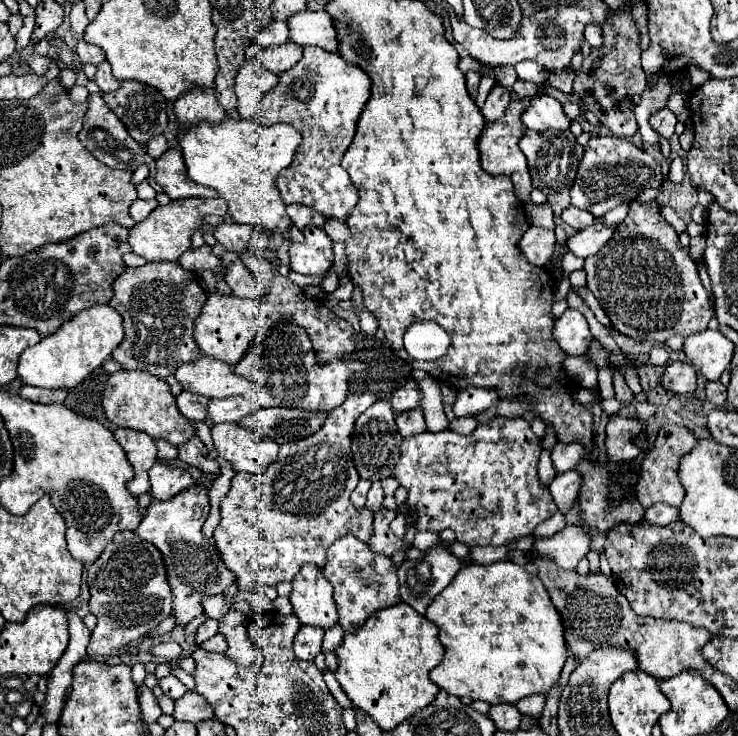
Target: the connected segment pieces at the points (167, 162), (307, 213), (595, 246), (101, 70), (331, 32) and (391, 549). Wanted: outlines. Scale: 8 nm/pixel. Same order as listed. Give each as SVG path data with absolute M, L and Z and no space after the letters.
M180 148L166 150L156 160L156 184L172 198L216 198L216 192L208 186L200 186L192 182L186 174L186 164Z
M290 204L286 206L286 214L290 216L292 224L300 230L304 230L304 226L308 224L314 224L314 226L324 226L326 218L322 214L318 214L316 210L308 208L308 206L296 206L296 204Z
M596 220L596 224L592 224L590 228L584 228L568 238L568 250L574 252L574 256L588 258L596 254L608 242L608 238L612 238L614 232L616 226L604 226L600 220Z
M104 60L102 64L98 64L98 72L96 72L94 82L98 84L100 92L114 92L114 90L120 86L120 82L118 82L118 80L112 76L110 64L108 64L106 60Z
M306 10L300 14L294 14L288 20L290 26L290 40L300 46L320 46L328 52L338 50L338 34L334 20L328 12L318 10Z
M380 508L378 512L374 512L374 534L368 540L368 548L384 554L384 556L392 556L398 550L410 550L412 544L406 542L404 538L398 538L392 530L390 530L390 522L396 518L396 510L388 510L388 508Z

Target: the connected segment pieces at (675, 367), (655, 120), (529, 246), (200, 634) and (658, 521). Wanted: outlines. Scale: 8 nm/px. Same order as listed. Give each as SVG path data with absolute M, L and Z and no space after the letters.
M668 362L666 370L660 374L660 386L672 394L692 394L696 390L696 372L692 364Z
M668 108L664 110L658 110L652 118L650 118L650 126L654 128L654 132L658 132L660 138L670 138L674 134L674 126L676 126L676 116L674 112L670 112Z
M530 226L520 240L520 250L534 266L546 266L546 262L552 258L556 250L554 230Z
M208 618L208 620L196 630L196 642L202 644L202 642L206 642L208 638L212 638L216 632L218 632L218 622L212 620L212 618Z
M656 504L646 510L646 522L656 526L668 526L678 520L678 508L670 504Z

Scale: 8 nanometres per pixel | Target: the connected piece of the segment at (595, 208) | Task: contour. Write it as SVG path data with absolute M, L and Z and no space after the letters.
M592 136L584 148L584 156L572 184L572 204L588 210L594 218L602 218L608 210L622 204L622 200L634 200L642 190L656 188L656 174L662 174L660 164L636 144L616 136Z

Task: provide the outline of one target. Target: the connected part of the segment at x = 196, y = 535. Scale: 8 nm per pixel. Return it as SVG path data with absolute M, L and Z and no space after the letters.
M194 484L170 500L152 500L146 508L136 534L154 544L166 566L166 580L172 588L172 616L178 626L186 626L194 616L204 614L202 598L224 594L230 584L236 584L234 572L224 564L212 540L202 534L202 526L210 512L208 488Z

